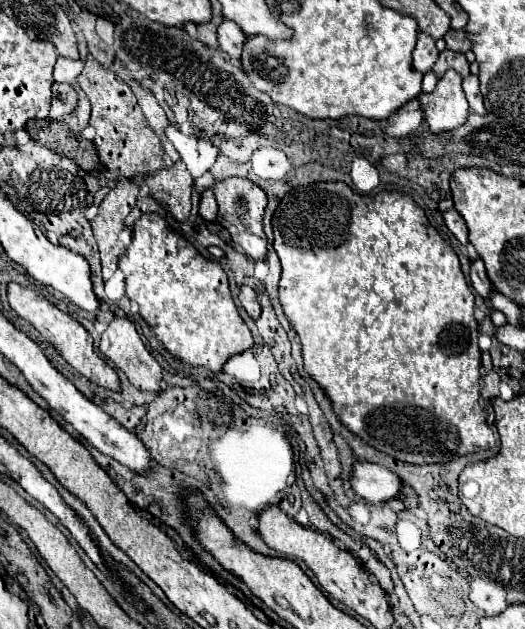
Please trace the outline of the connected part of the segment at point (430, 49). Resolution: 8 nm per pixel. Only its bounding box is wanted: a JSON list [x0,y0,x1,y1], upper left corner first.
[414,32,438,74]

